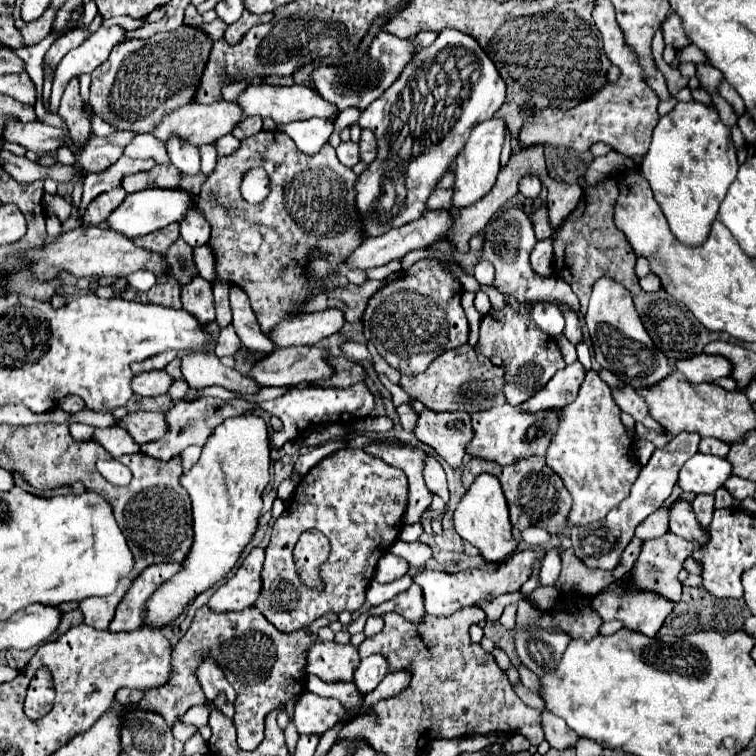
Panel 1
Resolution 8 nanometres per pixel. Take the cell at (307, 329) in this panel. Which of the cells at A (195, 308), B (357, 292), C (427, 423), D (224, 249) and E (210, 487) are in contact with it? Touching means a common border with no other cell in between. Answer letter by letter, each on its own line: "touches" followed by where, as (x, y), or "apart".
A: apart
B: touches (325, 310)
C: apart
D: touches (282, 320)
E: apart

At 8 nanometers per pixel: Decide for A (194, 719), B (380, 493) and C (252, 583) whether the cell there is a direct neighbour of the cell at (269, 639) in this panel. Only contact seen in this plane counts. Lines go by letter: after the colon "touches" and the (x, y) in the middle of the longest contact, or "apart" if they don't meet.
A: touches (187, 709)
B: touches (291, 631)
C: touches (228, 610)

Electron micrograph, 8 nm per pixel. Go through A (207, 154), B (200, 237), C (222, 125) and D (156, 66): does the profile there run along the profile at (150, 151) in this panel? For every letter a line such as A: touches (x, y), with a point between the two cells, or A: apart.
A: apart
B: apart
C: touches (156, 137)
D: touches (143, 132)

